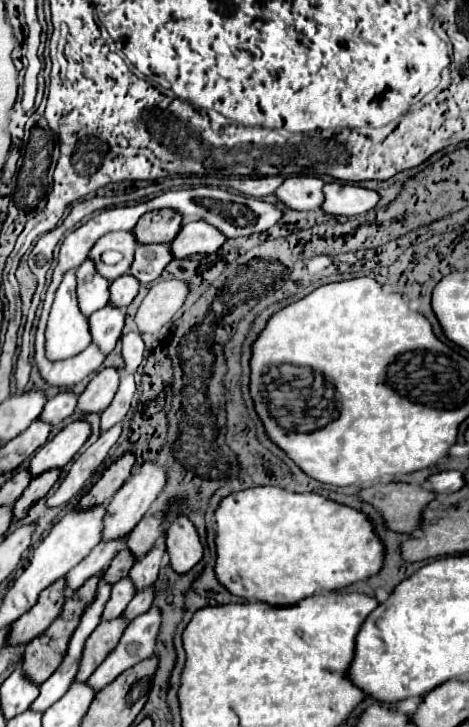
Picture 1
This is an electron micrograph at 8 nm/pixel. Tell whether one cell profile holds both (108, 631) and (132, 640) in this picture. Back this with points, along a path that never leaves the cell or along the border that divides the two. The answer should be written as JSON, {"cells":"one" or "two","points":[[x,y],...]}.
{"cells":"two","points":[[88,681],[89,677],[95,672],[95,669],[105,661],[107,655],[119,644],[130,620]]}

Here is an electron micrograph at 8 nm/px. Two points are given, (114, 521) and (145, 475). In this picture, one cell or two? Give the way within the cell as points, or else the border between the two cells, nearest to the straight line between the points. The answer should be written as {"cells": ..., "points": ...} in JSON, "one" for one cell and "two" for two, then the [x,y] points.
{"cells":"one","points":[[121,515]]}

